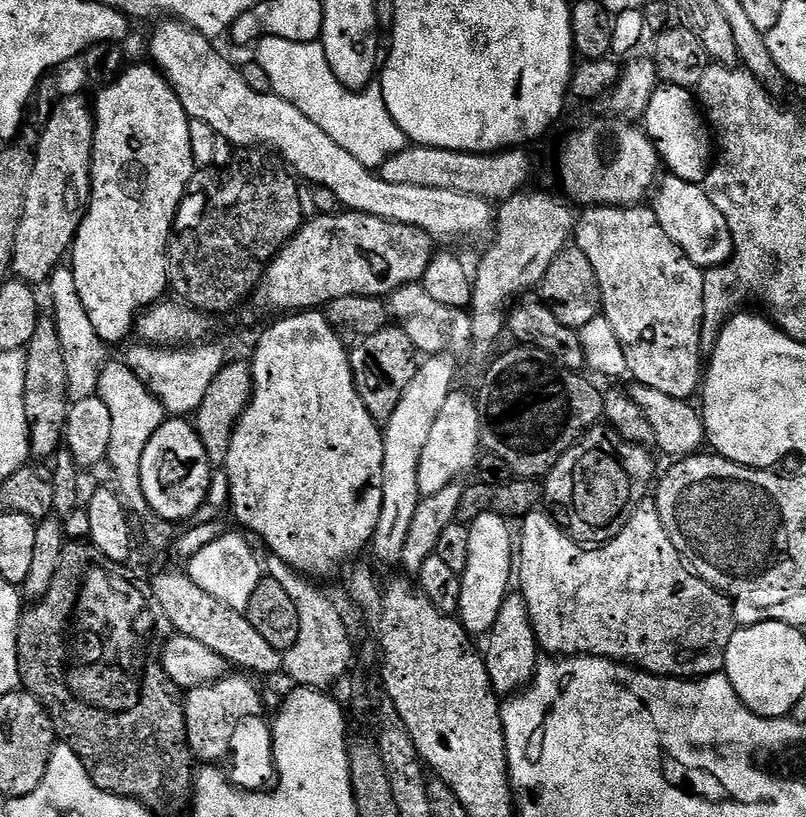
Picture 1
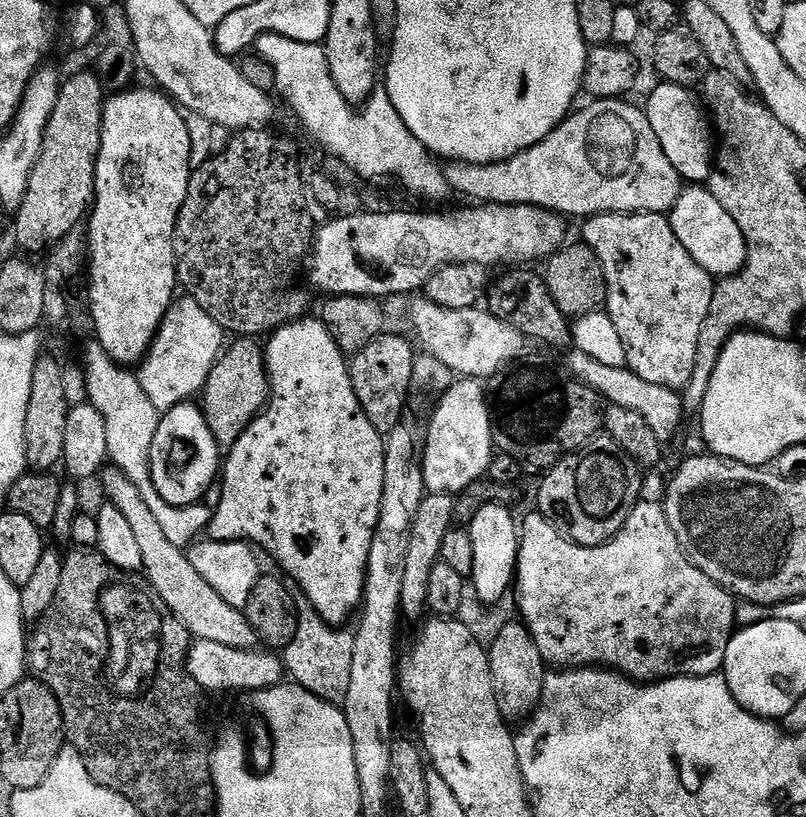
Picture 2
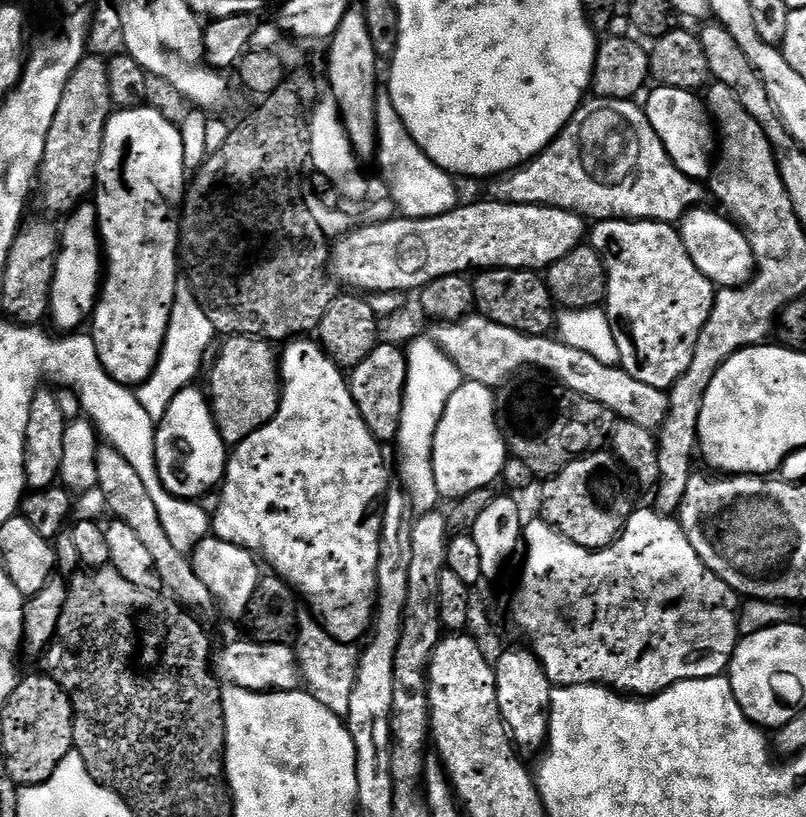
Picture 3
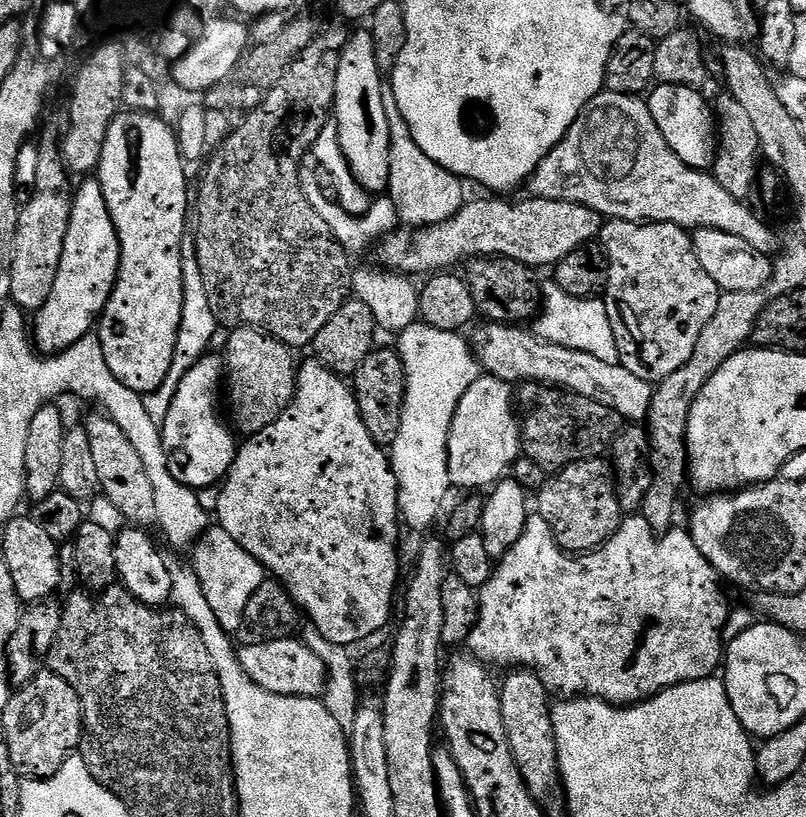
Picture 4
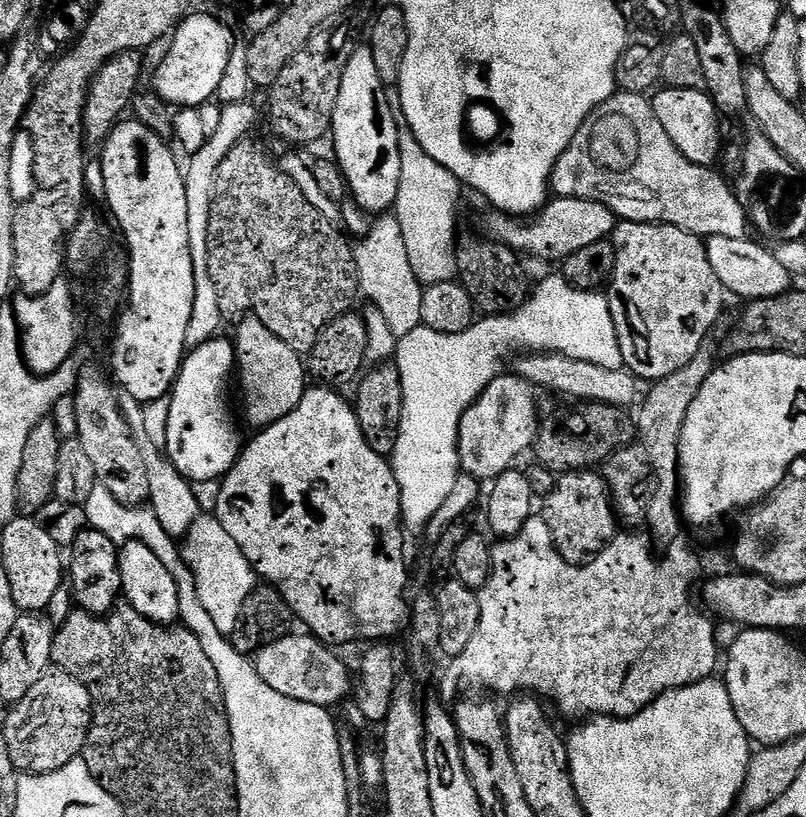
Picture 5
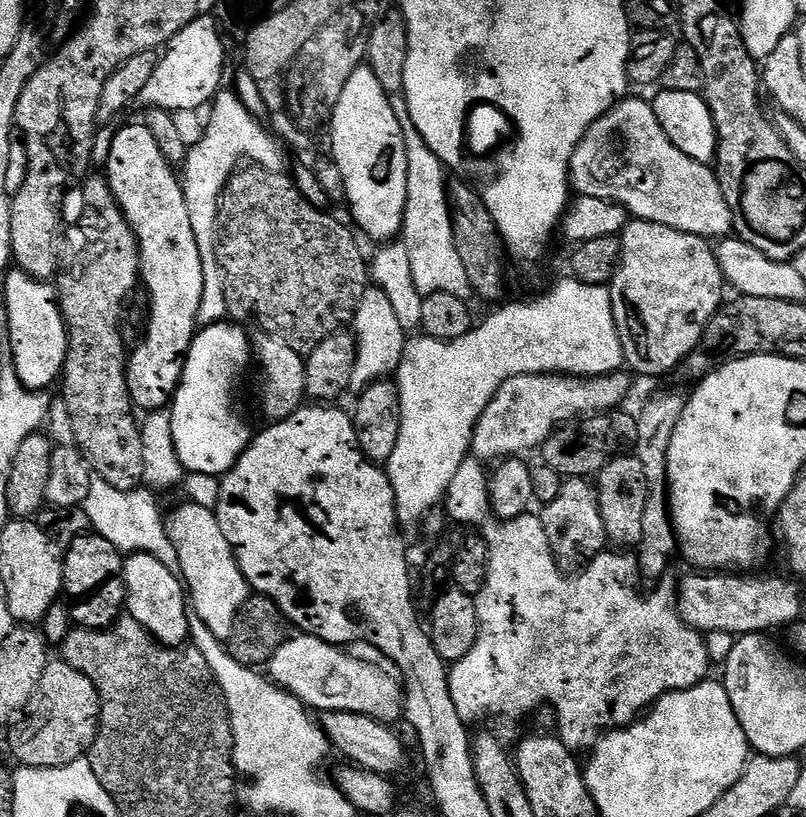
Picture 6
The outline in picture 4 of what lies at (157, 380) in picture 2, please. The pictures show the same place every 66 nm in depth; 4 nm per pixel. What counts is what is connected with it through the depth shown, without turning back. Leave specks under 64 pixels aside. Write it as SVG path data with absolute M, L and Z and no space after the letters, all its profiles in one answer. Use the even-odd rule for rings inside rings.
M185 238L182 241L182 322L179 324L178 340L175 342L175 354L171 360L170 373L166 381L154 392L144 396L143 406L155 425L163 427L166 414L169 413L170 403L177 394L177 387L181 384L185 374L209 351L209 344L213 340L216 330L220 328L219 321L210 308L210 298L206 298L206 284L202 282L202 270L196 263L196 241Z

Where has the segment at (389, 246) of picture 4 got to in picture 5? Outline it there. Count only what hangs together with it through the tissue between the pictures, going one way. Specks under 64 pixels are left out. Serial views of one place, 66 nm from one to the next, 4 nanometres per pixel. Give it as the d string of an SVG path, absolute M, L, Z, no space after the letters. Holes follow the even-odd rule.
M573 196L549 199L539 212L528 219L497 211L493 211L491 215L486 229L491 239L507 248L513 248L525 257L537 256L540 260L557 262L568 260L570 254L582 250L582 246L591 246L593 242L609 239L618 223L618 217L601 200L583 200Z

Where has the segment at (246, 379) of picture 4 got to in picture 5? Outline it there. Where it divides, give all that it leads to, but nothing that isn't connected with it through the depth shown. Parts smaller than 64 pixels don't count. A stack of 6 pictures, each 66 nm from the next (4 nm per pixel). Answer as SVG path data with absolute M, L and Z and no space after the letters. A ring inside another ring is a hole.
M252 312L245 313L238 321L236 326L236 336L234 335L234 346L236 350L236 374L242 390L244 400L244 414L247 420L254 426L253 429L263 430L268 428L276 421L292 413L298 408L298 403L302 402L308 389L308 368L303 355L296 352L293 347L287 346L282 338L267 330L262 320Z

